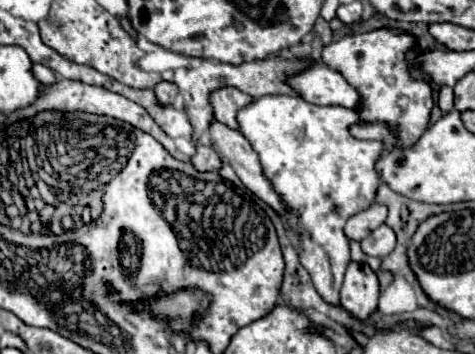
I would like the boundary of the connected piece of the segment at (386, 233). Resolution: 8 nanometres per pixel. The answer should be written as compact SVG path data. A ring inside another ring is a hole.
M381 225L377 227L375 231L371 231L371 235L367 235L363 241L361 241L361 247L367 255L373 255L373 257L385 257L393 251L395 247L395 233L391 227L387 225Z

